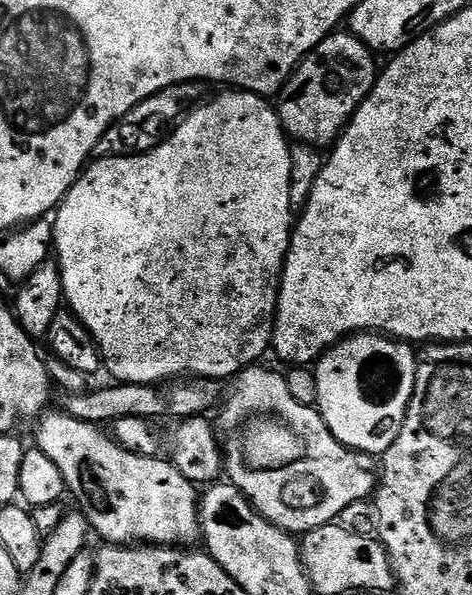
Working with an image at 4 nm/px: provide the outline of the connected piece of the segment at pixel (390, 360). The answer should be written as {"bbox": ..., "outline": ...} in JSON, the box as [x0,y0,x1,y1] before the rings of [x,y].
{"bbox":[315,332,418,456],"outline":[[[376,332],[346,336],[315,363],[317,404],[327,428],[344,446],[380,456],[395,444],[415,388],[418,355],[408,342]]]}

